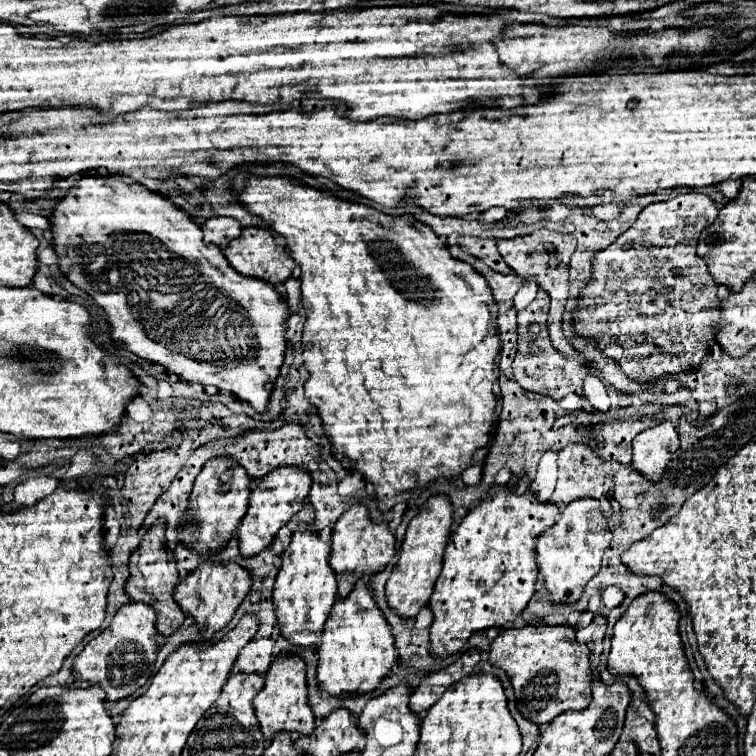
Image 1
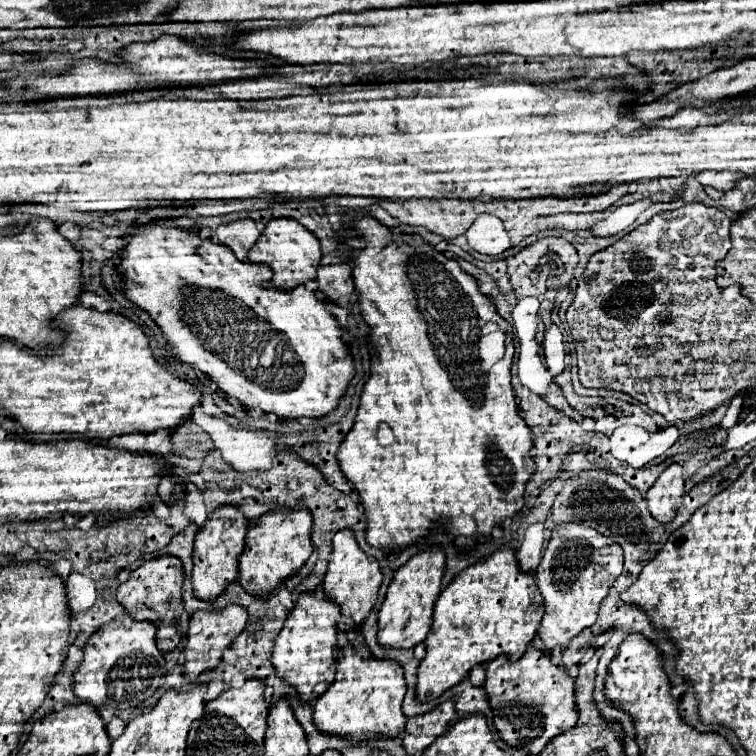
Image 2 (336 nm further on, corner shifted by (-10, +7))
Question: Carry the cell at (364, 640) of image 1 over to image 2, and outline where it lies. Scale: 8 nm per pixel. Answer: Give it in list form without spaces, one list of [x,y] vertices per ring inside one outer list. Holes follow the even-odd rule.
[[[346,644],[336,662],[334,684],[314,704],[314,724],[318,732],[342,736],[352,744],[374,740],[376,736],[396,738],[406,728],[402,714],[402,698],[406,694],[406,680],[402,666],[394,660],[378,660],[370,656],[366,644]]]

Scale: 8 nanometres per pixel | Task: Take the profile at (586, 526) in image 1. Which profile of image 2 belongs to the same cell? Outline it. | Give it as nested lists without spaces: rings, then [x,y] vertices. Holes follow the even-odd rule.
[[[564,522],[552,530],[548,548],[544,550],[542,562],[536,568],[536,586],[542,594],[544,606],[538,636],[548,654],[554,648],[566,650],[574,636],[594,626],[600,602],[608,596],[612,582],[622,574],[622,562],[622,548],[594,528]]]

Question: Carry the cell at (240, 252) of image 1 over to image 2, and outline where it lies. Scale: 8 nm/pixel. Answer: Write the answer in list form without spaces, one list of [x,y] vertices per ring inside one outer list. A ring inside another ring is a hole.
[[[292,218],[270,220],[258,244],[254,244],[254,248],[250,248],[248,252],[248,262],[268,264],[274,272],[274,278],[272,278],[274,288],[284,288],[284,290],[292,290],[296,286],[306,284],[308,280],[314,280],[316,268],[320,266],[320,258],[322,258],[322,252],[320,252],[318,238]]]

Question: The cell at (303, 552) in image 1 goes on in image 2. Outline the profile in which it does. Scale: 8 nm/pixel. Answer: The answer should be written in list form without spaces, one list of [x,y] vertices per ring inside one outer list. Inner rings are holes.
[[[318,592],[302,594],[296,608],[284,622],[274,646],[272,666],[276,676],[296,688],[302,704],[312,704],[334,682],[336,662],[336,622],[340,620],[340,608],[326,596],[318,598]]]

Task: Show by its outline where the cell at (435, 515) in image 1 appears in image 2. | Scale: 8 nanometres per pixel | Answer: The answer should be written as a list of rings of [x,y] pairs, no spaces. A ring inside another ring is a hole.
[[[434,548],[410,558],[400,570],[396,570],[386,598],[378,610],[378,634],[376,640],[380,646],[388,648],[414,648],[416,644],[424,642],[430,626],[432,626],[432,608],[440,594],[442,574],[444,574],[444,550]]]

